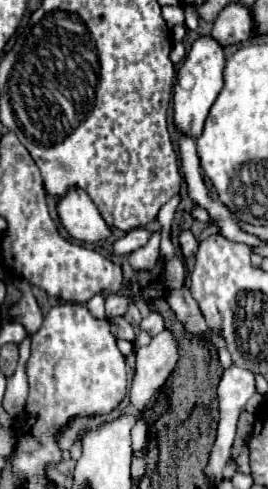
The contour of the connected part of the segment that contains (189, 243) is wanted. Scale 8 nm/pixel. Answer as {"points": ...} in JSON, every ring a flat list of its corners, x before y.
{"points":[[184,230,184,232,178,234,178,244,180,244,184,256,192,256,192,254,196,252,196,248,198,248,198,242,196,242,196,238,192,236,190,230]]}

